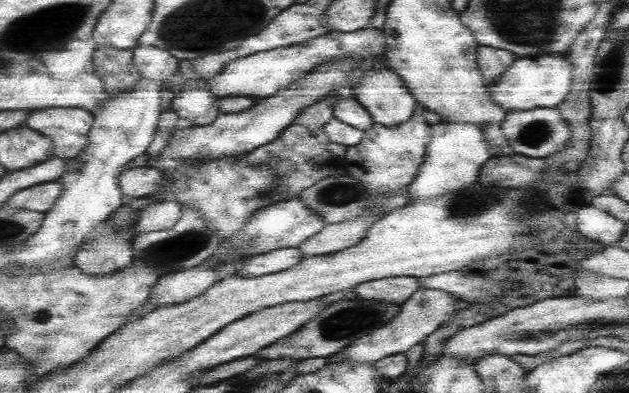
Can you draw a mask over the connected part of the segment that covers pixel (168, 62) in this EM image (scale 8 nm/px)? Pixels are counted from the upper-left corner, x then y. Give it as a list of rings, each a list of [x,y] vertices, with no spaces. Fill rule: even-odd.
[[[137,46],[133,50],[133,64],[139,68],[141,78],[153,78],[153,80],[165,82],[179,68],[179,62],[181,60],[177,60],[167,50],[161,50],[161,48]]]

